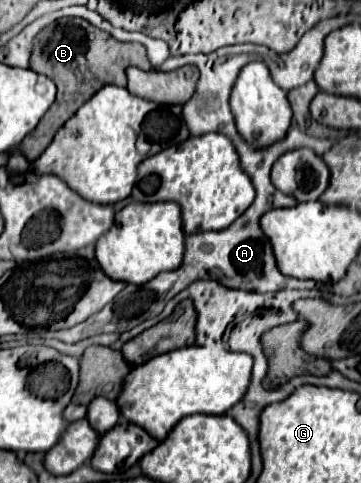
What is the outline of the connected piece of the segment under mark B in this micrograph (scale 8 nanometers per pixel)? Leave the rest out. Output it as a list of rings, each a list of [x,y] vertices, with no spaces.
[[[59,18],[59,22],[45,26],[37,34],[31,50],[31,70],[45,74],[57,84],[55,100],[69,100],[69,106],[75,108],[83,106],[105,84],[125,86],[125,68],[129,66],[151,70],[145,46],[119,42],[83,18]]]

